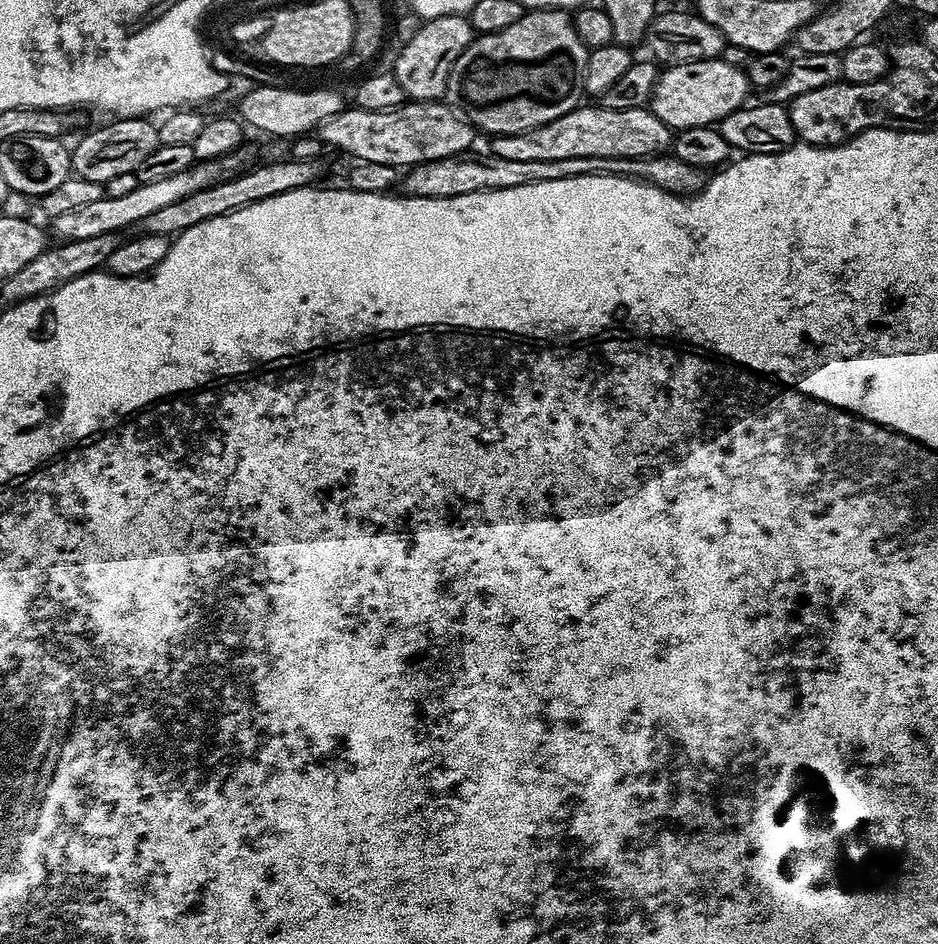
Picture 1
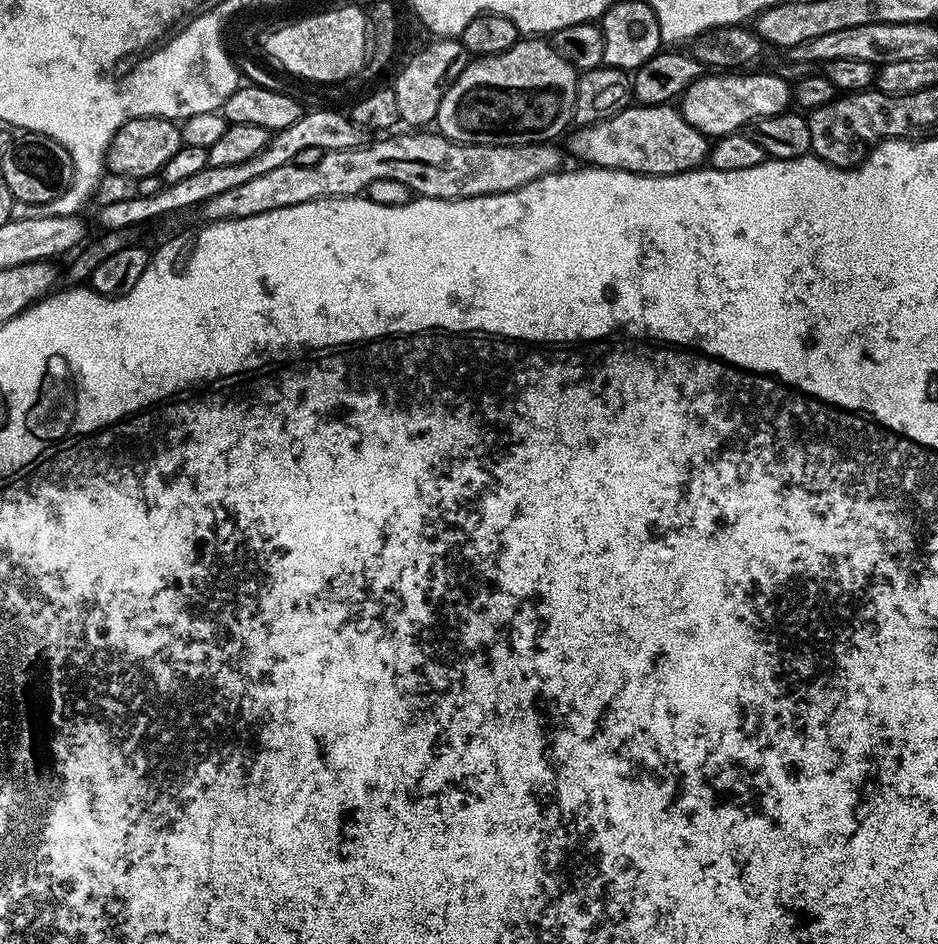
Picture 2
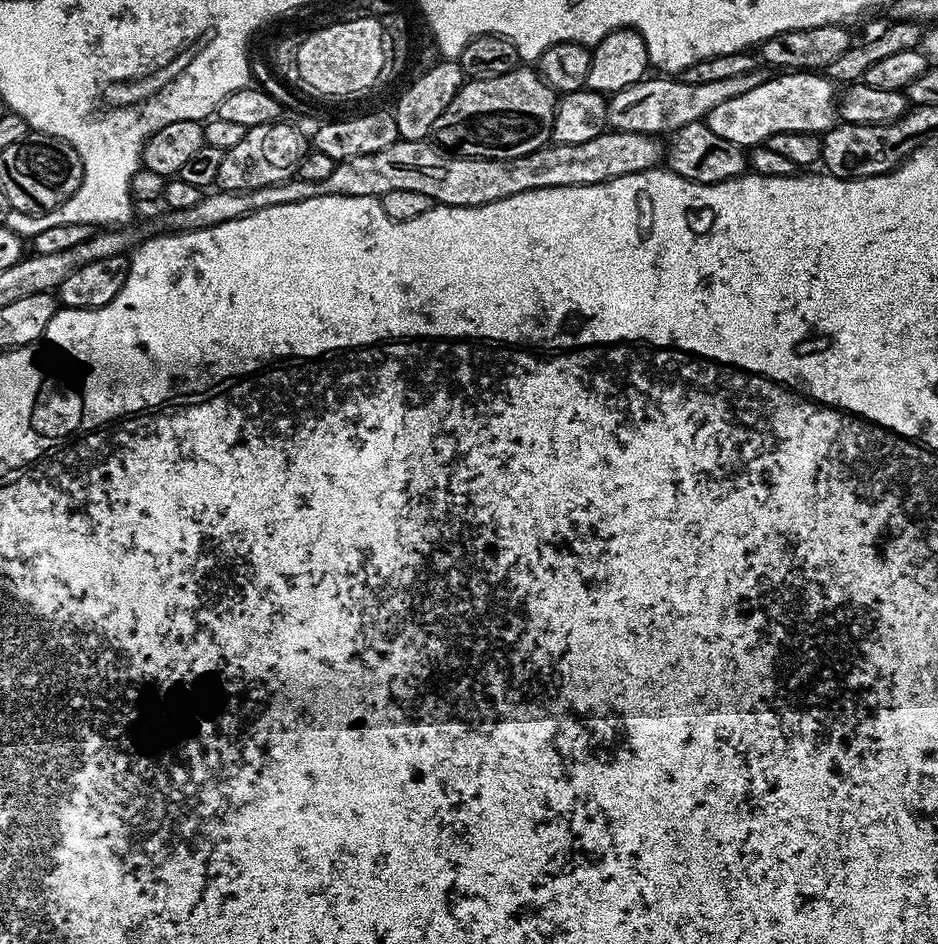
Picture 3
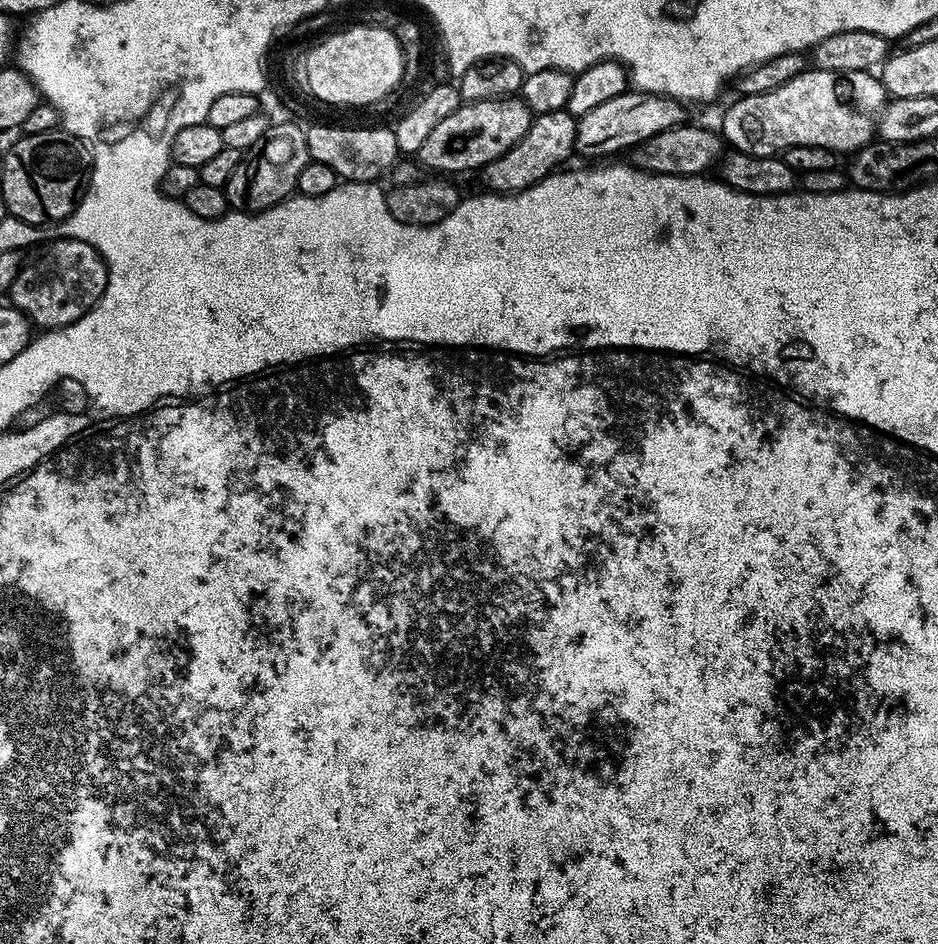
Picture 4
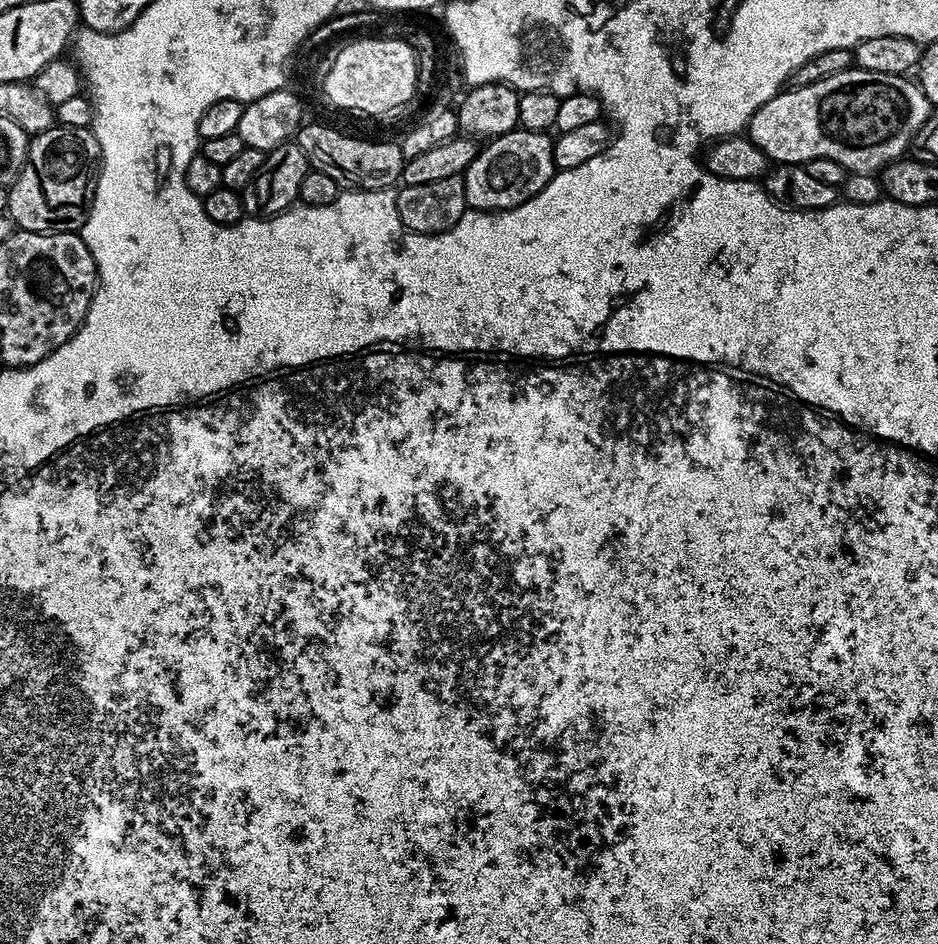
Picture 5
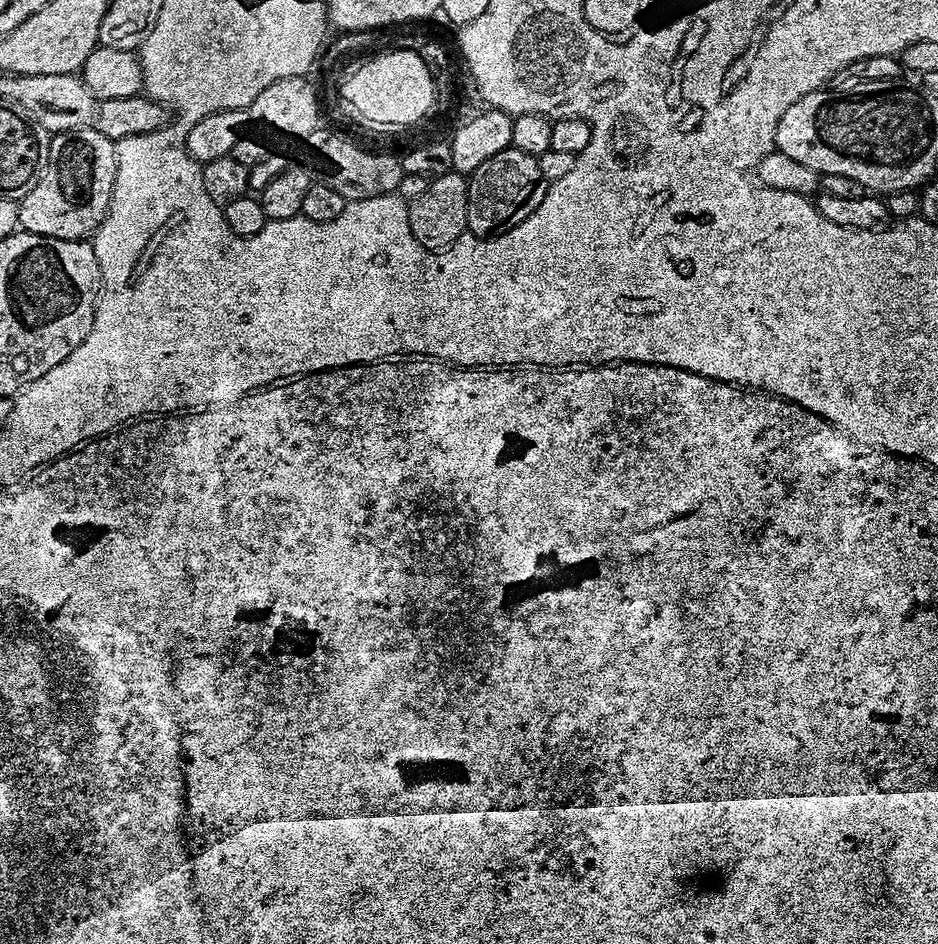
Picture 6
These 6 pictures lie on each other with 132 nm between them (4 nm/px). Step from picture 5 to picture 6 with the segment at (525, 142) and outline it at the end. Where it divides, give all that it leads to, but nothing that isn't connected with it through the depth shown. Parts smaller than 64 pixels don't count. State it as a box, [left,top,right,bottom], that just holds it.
[467,146,544,238]

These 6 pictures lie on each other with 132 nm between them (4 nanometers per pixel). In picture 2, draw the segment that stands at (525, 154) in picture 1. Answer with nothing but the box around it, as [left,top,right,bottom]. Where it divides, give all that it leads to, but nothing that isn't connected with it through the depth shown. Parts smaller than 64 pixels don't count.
[566,104,709,176]

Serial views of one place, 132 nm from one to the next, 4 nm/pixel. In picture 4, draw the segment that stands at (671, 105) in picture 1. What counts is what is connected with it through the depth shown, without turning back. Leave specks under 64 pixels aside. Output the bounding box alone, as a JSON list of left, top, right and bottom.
[722,68,889,156]

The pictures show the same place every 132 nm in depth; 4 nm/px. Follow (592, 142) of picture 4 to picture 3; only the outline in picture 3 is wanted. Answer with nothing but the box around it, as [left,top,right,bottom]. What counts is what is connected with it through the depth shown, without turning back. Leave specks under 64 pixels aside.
[608,66,770,133]

